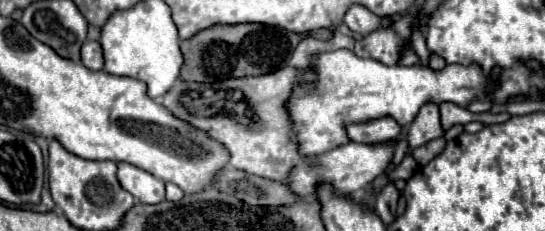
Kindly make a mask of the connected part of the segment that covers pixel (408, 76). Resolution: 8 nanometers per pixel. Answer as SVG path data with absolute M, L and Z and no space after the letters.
M348 49L314 53L310 55L308 69L314 73L314 81L296 83L286 101L286 113L290 117L290 139L298 145L298 153L306 157L346 145L350 141L346 127L352 123L392 117L404 127L414 121L418 109L428 101L452 101L460 107L466 107L470 101L484 97L486 89L486 77L476 65L446 65L442 71L434 71L422 65L388 67L376 59L360 59L354 51Z

